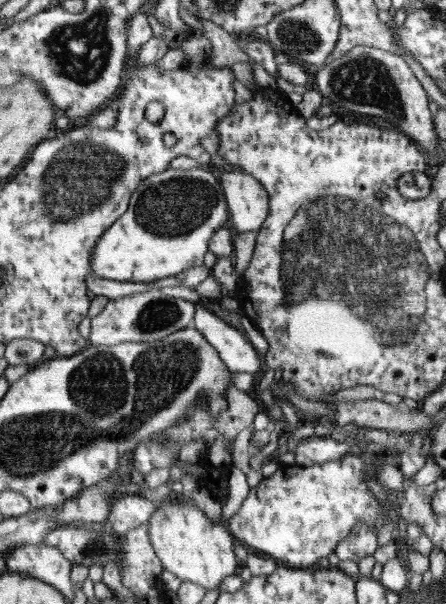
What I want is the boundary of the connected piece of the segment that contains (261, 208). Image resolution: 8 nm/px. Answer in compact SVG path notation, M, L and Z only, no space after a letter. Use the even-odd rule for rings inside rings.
M236 170L222 172L218 183L227 195L235 234L258 232L267 220L270 209L270 195L263 183Z

